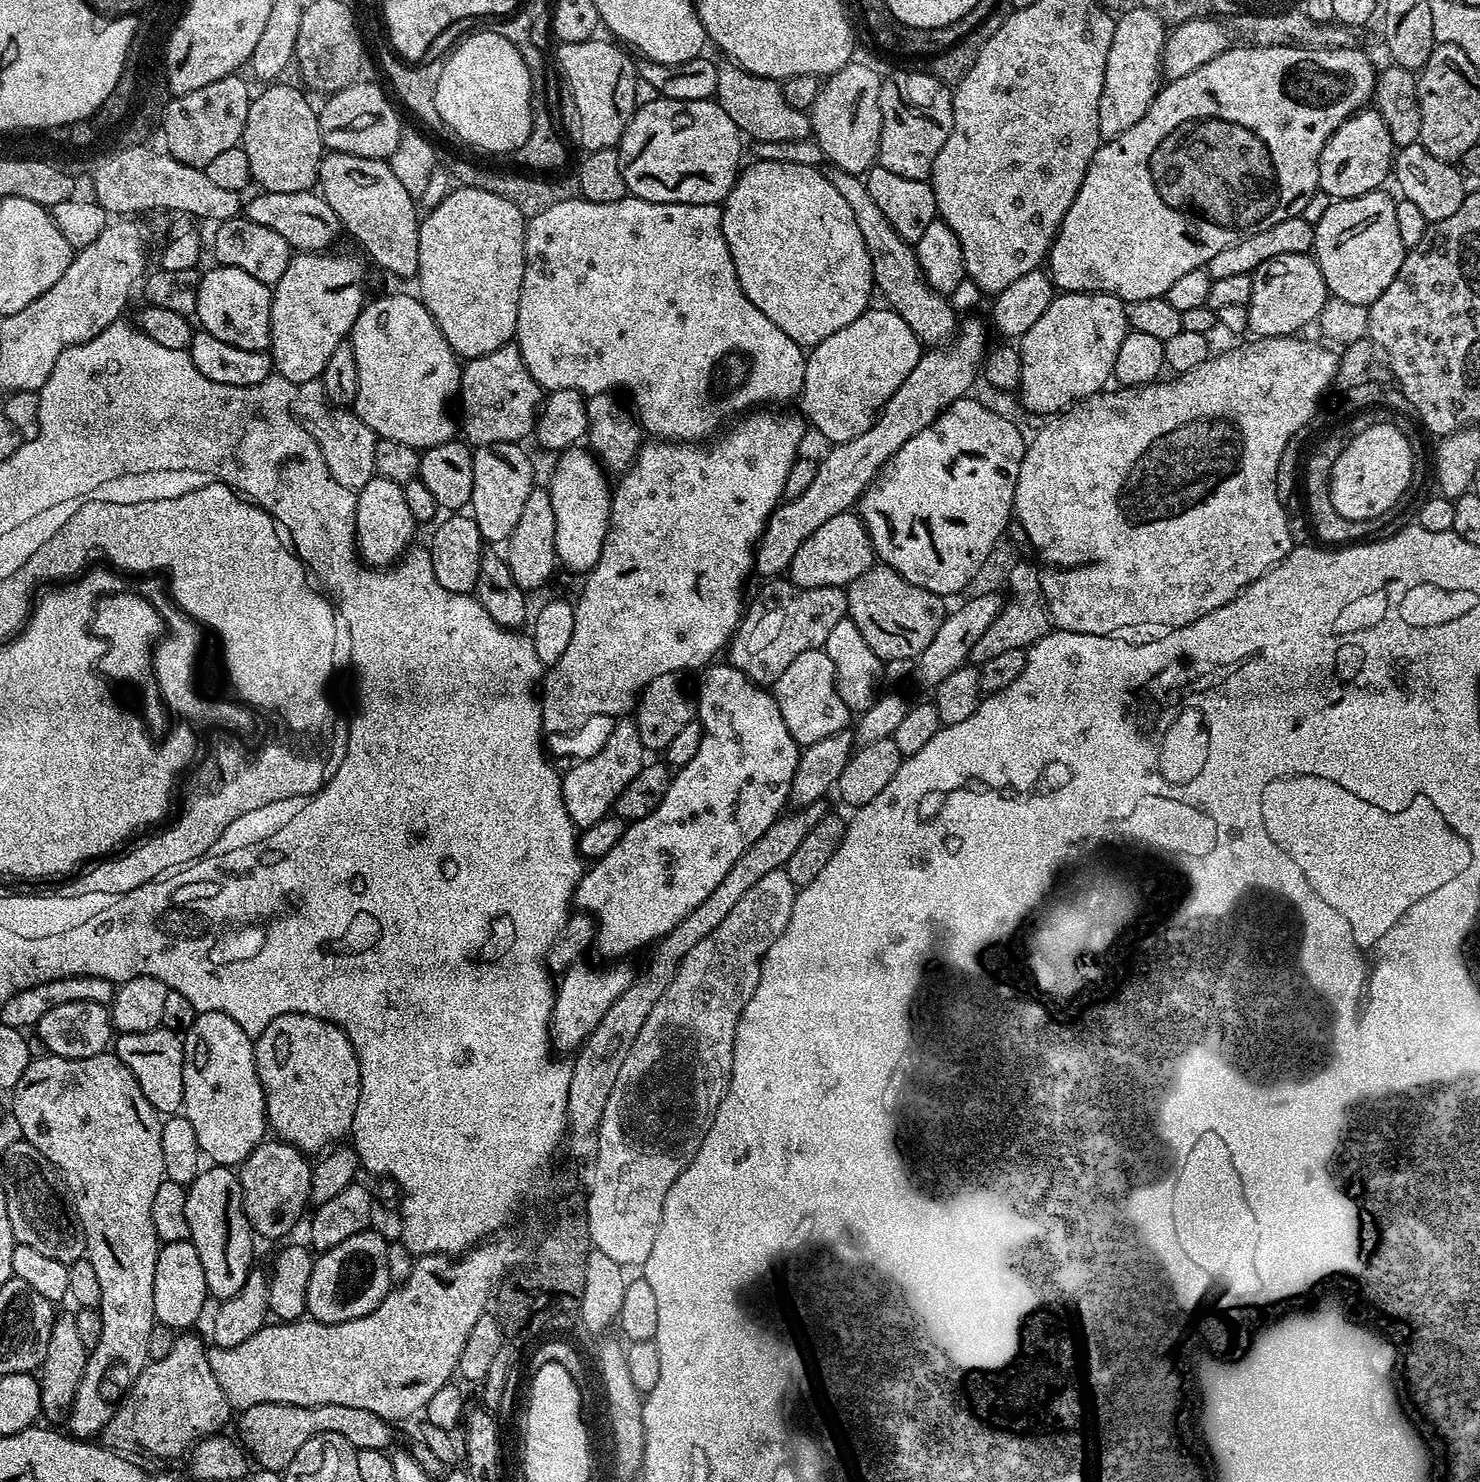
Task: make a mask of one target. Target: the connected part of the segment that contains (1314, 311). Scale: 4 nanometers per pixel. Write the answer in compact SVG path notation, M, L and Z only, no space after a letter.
M1309 253L1302 254L1278 254L1278 258L1270 258L1262 262L1256 271L1251 273L1252 289L1250 290L1250 302L1248 305L1248 332L1253 337L1261 336L1291 336L1303 333L1303 328L1308 323L1319 321L1320 311L1324 309L1324 303L1330 299L1330 293L1326 282L1322 278L1322 270L1316 265L1315 259Z

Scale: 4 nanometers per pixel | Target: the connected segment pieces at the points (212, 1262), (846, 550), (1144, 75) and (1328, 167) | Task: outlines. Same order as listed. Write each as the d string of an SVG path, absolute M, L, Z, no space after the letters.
M208 1166L208 1169L197 1171L195 1178L186 1188L186 1222L190 1222L190 1239L198 1250L198 1258L202 1262L202 1274L206 1274L206 1286L209 1297L219 1302L229 1300L246 1282L246 1278L252 1273L254 1261L252 1261L252 1240L254 1233L250 1222L244 1213L242 1202L242 1186L239 1175L228 1166Z
M849 510L834 514L834 518L822 522L822 526L818 526L818 530L814 530L814 534L810 534L810 538L802 542L802 546L798 546L798 554L794 554L786 576L792 583L803 588L844 588L854 582L858 574L866 574L866 570L872 567L876 559L866 526L855 511Z
M1143 6L1118 16L1114 26L1114 42L1106 54L1106 78L1102 82L1102 98L1098 102L1098 130L1104 140L1112 140L1122 130L1130 130L1154 102L1162 87L1162 61L1166 25L1158 14Z
M1369 106L1356 112L1322 146L1322 154L1318 162L1319 191L1325 192L1333 200L1358 198L1362 194L1370 194L1383 189L1384 179L1389 179L1394 168L1394 145L1390 138L1390 130L1386 130L1386 122L1382 122L1382 114L1375 107Z

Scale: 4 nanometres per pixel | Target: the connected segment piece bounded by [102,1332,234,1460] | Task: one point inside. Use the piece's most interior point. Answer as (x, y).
(176, 1401)

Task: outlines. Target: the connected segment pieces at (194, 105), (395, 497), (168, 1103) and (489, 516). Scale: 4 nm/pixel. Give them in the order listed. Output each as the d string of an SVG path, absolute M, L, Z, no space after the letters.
M233 74L218 78L218 82L210 82L210 86L171 97L159 125L159 131L164 132L163 147L167 155L178 162L186 162L186 166L203 169L215 156L240 144L250 103L249 97L244 97L242 77Z
M374 475L356 493L356 551L365 565L383 570L395 564L413 543L416 528L418 522L410 514L406 494L398 482Z
M163 1026L145 1032L122 1032L115 1037L114 1055L134 1074L146 1102L154 1106L157 1112L179 1113L184 1106L184 1087L182 1070L184 1069L184 1041L177 1033Z
M494 442L472 448L474 490L470 515L478 526L480 537L492 546L503 545L510 534L514 534L514 526L518 526L526 498L530 498L530 490L534 487L532 460L520 447L519 443Z

